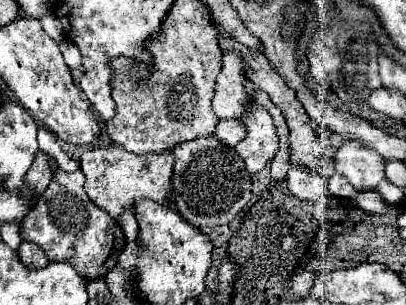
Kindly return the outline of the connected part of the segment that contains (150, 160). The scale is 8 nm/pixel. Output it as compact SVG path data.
M110 144L110 146L100 146L86 150L80 156L80 170L86 176L86 194L88 198L108 212L116 222L120 214L126 210L134 212L134 200L144 200L150 198L158 204L172 206L172 170L174 170L174 154L172 150L164 150L162 154L146 154L146 156L136 156L130 154L128 150Z

